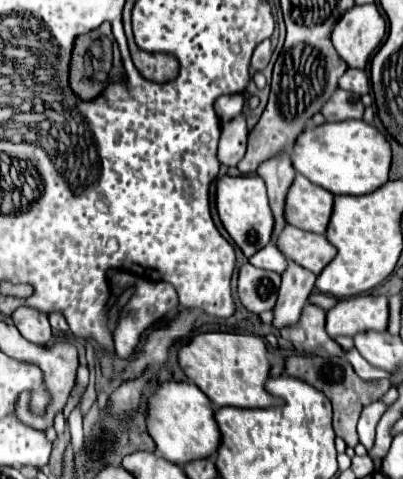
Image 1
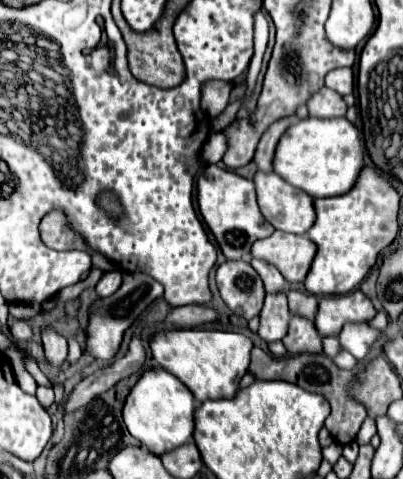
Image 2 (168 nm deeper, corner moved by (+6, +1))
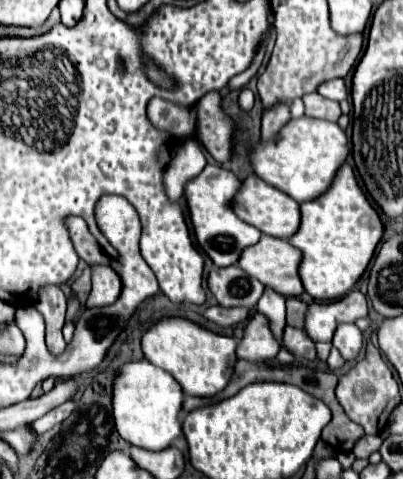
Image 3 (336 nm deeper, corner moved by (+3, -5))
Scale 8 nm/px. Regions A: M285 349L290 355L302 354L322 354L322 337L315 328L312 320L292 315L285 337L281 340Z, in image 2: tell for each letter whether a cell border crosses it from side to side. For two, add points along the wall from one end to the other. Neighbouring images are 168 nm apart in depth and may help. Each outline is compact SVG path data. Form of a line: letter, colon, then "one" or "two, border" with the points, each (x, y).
A: one

